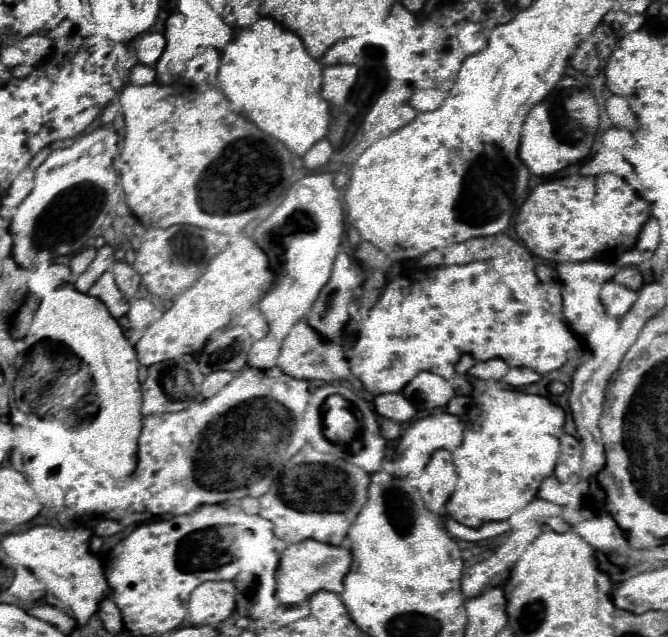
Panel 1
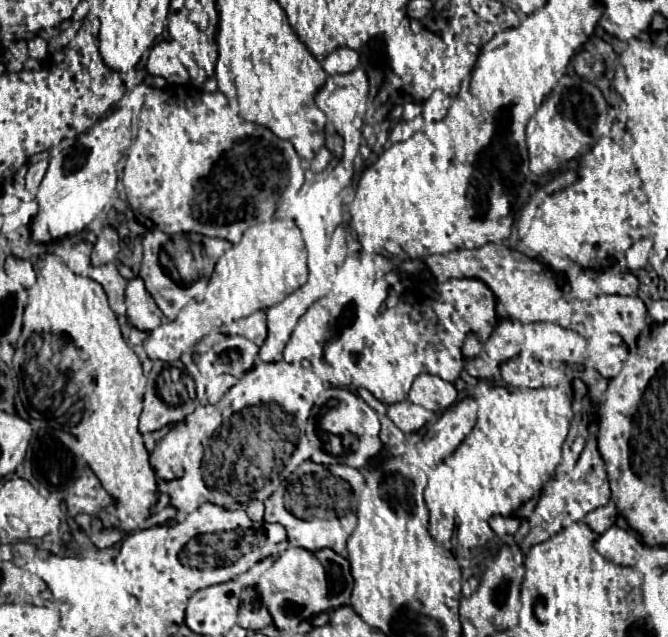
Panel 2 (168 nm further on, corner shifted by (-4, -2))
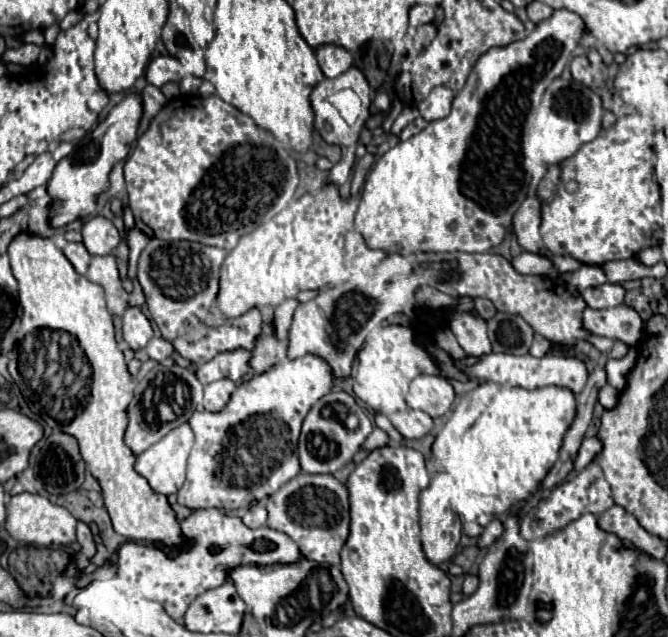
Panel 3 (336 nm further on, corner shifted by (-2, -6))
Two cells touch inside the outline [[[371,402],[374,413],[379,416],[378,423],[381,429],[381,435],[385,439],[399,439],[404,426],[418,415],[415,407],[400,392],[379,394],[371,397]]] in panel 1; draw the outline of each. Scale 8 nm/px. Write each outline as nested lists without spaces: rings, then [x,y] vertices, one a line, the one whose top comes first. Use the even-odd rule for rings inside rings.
[[[400,392],[384,393],[371,397],[372,409],[380,418],[398,421],[403,426],[417,417],[415,407]]]
[[[379,417],[378,423],[381,429],[381,435],[383,435],[385,439],[399,439],[399,435],[402,434],[404,428],[398,421],[393,421],[391,419]]]

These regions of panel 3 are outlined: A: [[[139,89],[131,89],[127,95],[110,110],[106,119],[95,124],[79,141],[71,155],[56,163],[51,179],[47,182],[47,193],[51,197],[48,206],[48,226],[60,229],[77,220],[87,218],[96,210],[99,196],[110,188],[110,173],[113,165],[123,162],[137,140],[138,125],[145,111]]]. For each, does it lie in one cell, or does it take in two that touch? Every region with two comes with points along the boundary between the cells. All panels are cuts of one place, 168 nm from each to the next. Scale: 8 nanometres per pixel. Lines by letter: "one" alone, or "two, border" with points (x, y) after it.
A: one

